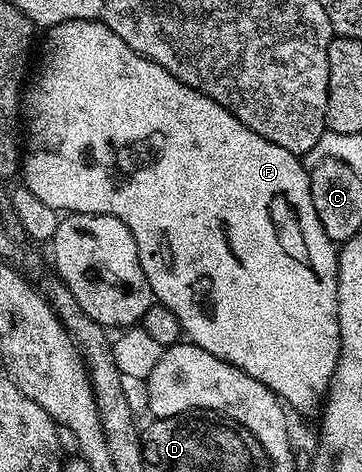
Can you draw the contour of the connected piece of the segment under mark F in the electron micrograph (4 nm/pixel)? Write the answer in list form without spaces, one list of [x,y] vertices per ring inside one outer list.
[[[100,19],[63,22],[48,29],[44,36],[45,45],[41,48],[41,61],[37,64],[37,80],[30,79],[23,92],[23,128],[27,135],[23,140],[19,176],[25,179],[22,180],[24,187],[29,188],[35,198],[57,209],[58,213],[97,212],[100,216],[114,216],[123,221],[137,243],[139,262],[143,266],[143,274],[147,274],[154,301],[167,306],[167,310],[179,318],[188,343],[251,374],[251,378],[263,382],[263,386],[271,389],[292,411],[294,408],[305,416],[313,411],[316,413],[333,383],[333,374],[341,357],[341,327],[337,321],[339,248],[331,238],[327,238],[319,222],[319,214],[315,214],[309,172],[301,165],[302,157],[291,154],[291,150],[283,150],[283,146],[275,146],[275,142],[267,142],[267,138],[259,138],[255,130],[243,126],[243,122],[219,106],[219,102],[179,82],[175,74],[131,50],[131,46],[127,46],[127,42],[123,42],[123,38],[119,38],[119,34],[115,34],[115,30],[108,28]]]

